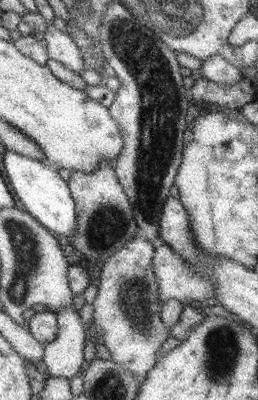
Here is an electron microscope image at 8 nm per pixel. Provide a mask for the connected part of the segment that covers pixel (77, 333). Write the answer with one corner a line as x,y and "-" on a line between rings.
64,308
57,313
58,334
51,343
45,344
43,361
46,373
51,377
63,377
71,380
82,373
86,329
74,308

